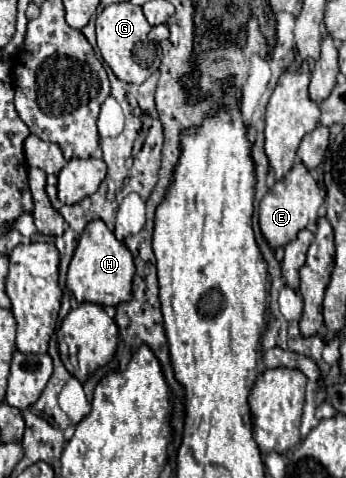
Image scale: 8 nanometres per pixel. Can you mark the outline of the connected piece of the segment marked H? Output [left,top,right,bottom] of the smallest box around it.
[67,219,135,307]

